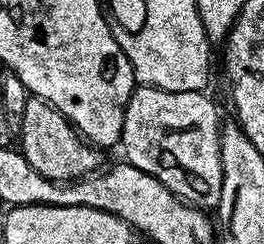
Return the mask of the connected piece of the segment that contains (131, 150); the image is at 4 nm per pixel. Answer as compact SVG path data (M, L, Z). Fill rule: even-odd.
M138 85L129 98L123 116L123 132L120 149L125 149L124 161L135 168L155 176L172 194L187 204L197 206L206 212L220 207L223 192L223 164L221 163L221 127L223 118L217 115L217 106L208 98L208 93L167 92L163 88Z

